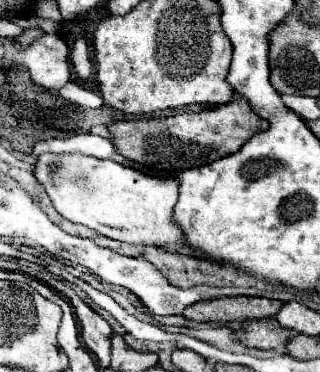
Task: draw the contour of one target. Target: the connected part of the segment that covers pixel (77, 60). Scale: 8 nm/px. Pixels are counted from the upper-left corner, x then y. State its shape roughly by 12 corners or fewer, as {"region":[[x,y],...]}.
{"region":[[77,39],[71,51],[71,63],[79,79],[91,75],[88,44]]}

